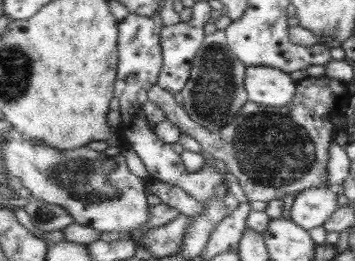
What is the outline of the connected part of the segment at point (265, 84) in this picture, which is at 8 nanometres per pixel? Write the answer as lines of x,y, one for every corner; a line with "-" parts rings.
266,66
246,67
244,84
248,101
270,107
285,106
296,92
289,73

